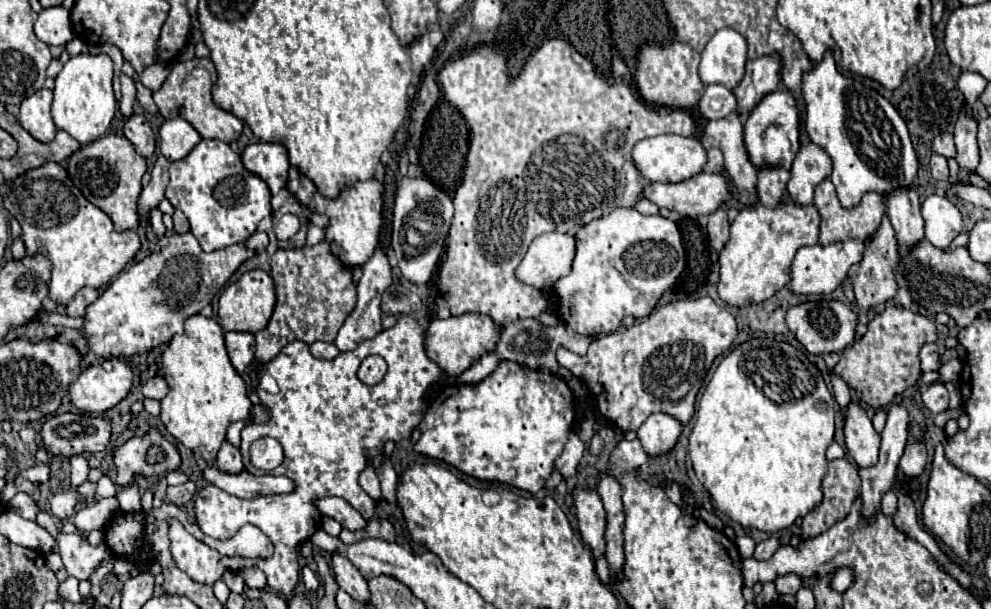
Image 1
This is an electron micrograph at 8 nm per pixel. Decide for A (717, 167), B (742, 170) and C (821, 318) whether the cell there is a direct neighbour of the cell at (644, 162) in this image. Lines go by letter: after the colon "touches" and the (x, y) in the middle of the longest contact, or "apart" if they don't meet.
A: touches (706, 160)
B: touches (701, 143)
C: apart

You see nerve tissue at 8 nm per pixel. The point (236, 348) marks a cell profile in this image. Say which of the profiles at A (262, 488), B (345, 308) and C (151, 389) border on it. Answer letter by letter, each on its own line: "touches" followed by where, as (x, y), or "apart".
A: apart
B: touches (254, 348)
C: apart

